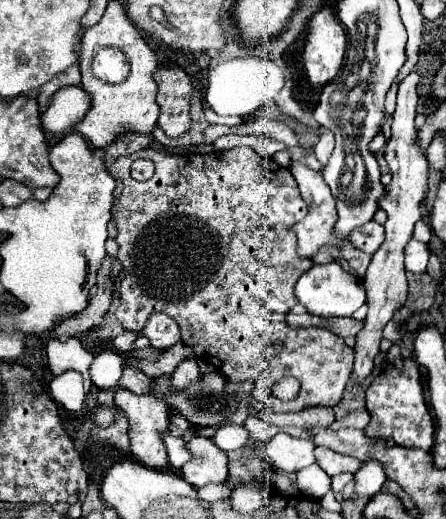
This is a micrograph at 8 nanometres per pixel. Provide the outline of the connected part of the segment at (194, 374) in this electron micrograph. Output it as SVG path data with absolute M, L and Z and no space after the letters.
M188 358L178 365L172 374L171 391L183 390L201 376L196 358Z

